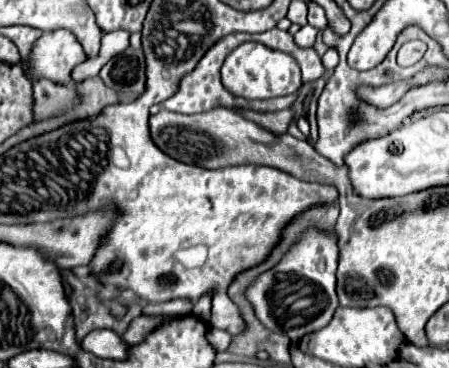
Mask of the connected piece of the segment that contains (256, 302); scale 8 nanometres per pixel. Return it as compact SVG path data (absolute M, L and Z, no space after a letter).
M309 229L301 237L301 241L295 247L291 247L291 251L275 269L263 273L247 289L247 299L251 301L259 321L267 329L275 333L285 333L293 343L297 343L303 335L323 329L331 321L335 309L339 307L335 293L335 271L335 237L317 229Z

